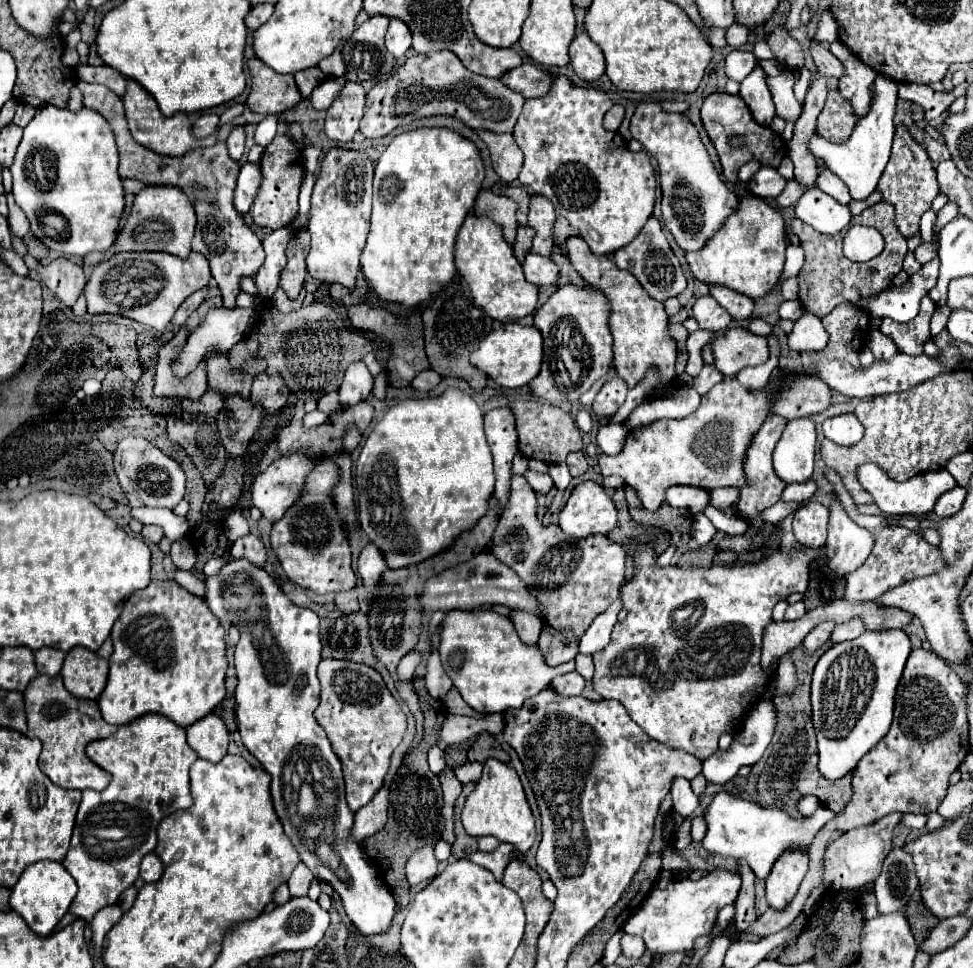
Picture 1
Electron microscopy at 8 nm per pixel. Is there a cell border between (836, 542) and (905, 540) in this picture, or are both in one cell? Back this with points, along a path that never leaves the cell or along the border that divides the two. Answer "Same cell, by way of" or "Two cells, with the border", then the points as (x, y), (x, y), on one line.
Two cells, with the border (849, 515), (861, 527), (872, 531), (872, 534), (875, 534), (876, 537), (875, 546), (871, 554), (861, 567), (857, 569)

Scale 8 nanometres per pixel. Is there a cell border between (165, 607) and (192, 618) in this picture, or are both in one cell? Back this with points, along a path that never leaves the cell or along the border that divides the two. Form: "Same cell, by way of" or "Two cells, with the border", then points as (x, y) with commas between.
Same cell, by way of (175, 605)

